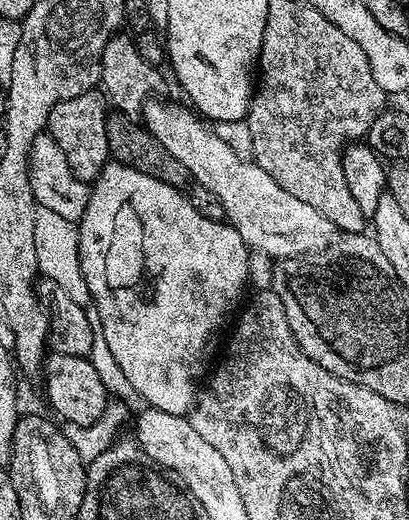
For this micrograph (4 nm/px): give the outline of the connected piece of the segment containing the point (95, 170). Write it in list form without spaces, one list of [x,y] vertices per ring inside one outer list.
[[[100,90],[84,91],[79,97],[71,97],[67,101],[59,101],[49,114],[47,133],[55,137],[59,149],[67,157],[67,165],[71,165],[71,173],[79,177],[79,181],[92,184],[99,177],[106,163],[110,162],[109,142],[107,141],[107,121],[111,114],[110,104]]]

